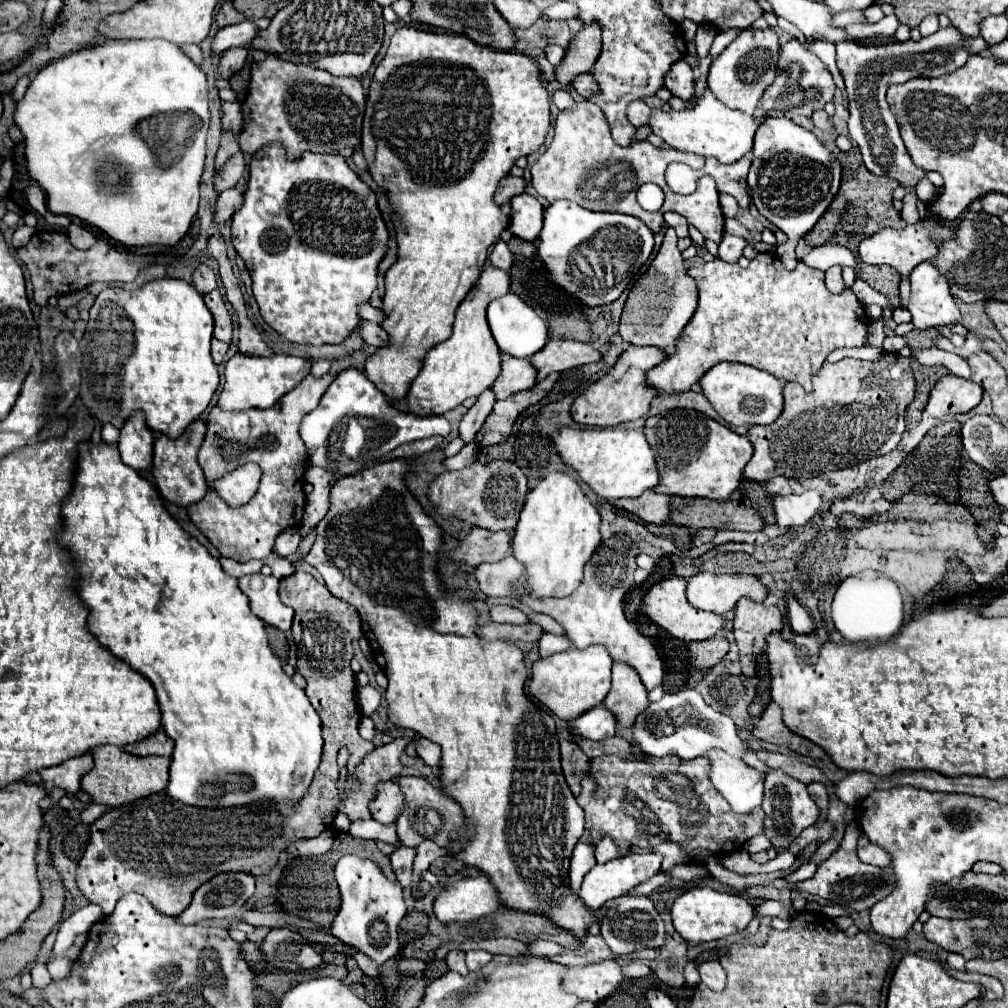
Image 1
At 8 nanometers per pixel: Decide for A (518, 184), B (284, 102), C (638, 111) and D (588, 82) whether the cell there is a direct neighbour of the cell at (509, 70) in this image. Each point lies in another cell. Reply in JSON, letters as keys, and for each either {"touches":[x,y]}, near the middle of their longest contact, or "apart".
{"A":{"touches":[495,190]},"B":{"touches":[362,120]},"C":"apart","D":"apart"}

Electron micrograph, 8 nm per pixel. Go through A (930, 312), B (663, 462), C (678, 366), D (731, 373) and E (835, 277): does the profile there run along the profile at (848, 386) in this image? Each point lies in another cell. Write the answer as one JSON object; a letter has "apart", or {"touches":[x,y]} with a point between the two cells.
{"A":"apart","B":{"touches":[750,457]},"C":{"touches":[811,380]},"D":{"touches":[778,415]},"E":"apart"}

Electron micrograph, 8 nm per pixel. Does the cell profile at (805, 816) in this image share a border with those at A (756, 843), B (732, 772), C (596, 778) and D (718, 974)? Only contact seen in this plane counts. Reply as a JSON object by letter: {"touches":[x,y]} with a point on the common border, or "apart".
{"A":{"touches":[768,840]},"B":{"touches":[763,791]},"C":{"touches":[763,819]},"D":"apart"}

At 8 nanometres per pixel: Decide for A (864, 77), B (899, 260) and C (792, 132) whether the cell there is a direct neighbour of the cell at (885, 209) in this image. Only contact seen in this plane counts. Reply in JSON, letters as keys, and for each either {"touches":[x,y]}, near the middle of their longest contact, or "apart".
{"A":{"touches":[873,172]},"B":{"touches":[877,232]},"C":{"touches":[838,187]}}

